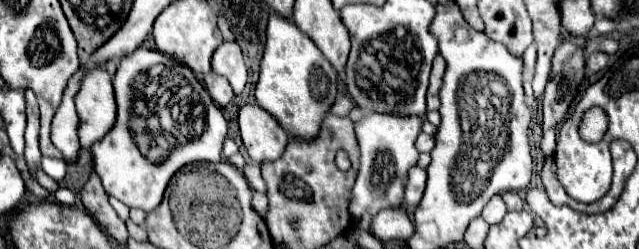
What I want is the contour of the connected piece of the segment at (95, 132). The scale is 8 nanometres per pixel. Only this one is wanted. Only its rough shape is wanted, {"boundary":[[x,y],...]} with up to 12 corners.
{"boundary":[[106,69],[90,71],[76,95],[80,143],[90,149],[116,123]]}

